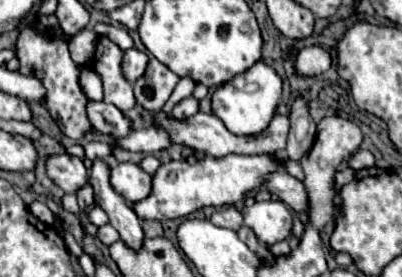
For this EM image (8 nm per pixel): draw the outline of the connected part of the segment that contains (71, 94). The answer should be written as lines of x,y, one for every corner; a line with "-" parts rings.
27,26
21,30
17,40
17,58
21,60
21,72
25,76
35,76
43,82
47,88
47,104
45,108
49,114
61,124
61,130
69,138
83,138
87,132
91,132
91,124
87,120
85,102
87,96
81,92
79,86
79,66
71,60
67,42
63,38
51,38
39,34
33,26

